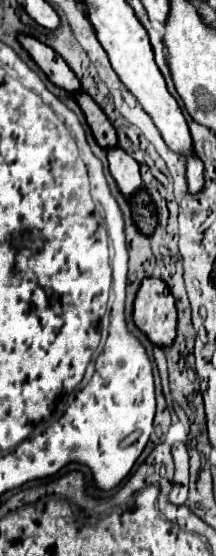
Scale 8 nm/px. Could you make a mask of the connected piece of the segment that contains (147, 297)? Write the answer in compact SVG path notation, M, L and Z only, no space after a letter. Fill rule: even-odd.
M146 278L134 300L134 324L160 348L176 338L176 306L160 278Z

